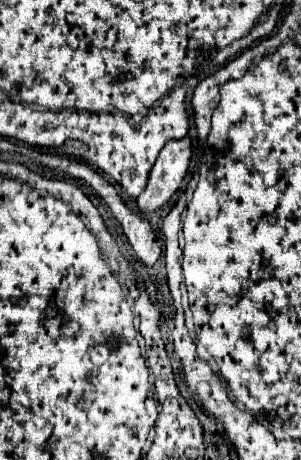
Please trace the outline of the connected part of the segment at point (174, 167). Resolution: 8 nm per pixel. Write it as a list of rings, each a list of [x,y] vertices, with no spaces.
[[[189,136],[181,140],[169,140],[169,144],[165,144],[165,148],[157,156],[145,192],[141,192],[141,196],[137,198],[139,212],[149,214],[167,204],[173,198],[173,194],[181,188],[181,182],[189,172],[189,164],[191,164]]]

